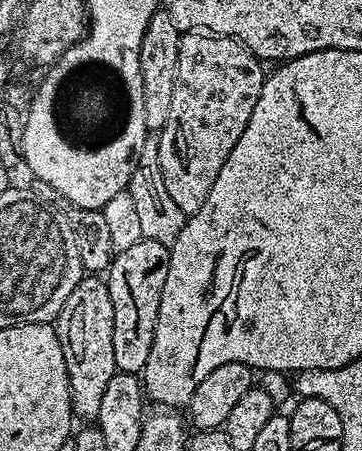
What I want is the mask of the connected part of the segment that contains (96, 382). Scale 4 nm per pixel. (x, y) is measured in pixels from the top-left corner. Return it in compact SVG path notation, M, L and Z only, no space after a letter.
M85 276L67 296L67 304L55 319L57 339L61 345L61 358L67 364L69 377L69 409L72 417L96 420L99 404L103 404L103 391L111 376L119 371L115 364L115 308L111 308L109 283L101 276Z

